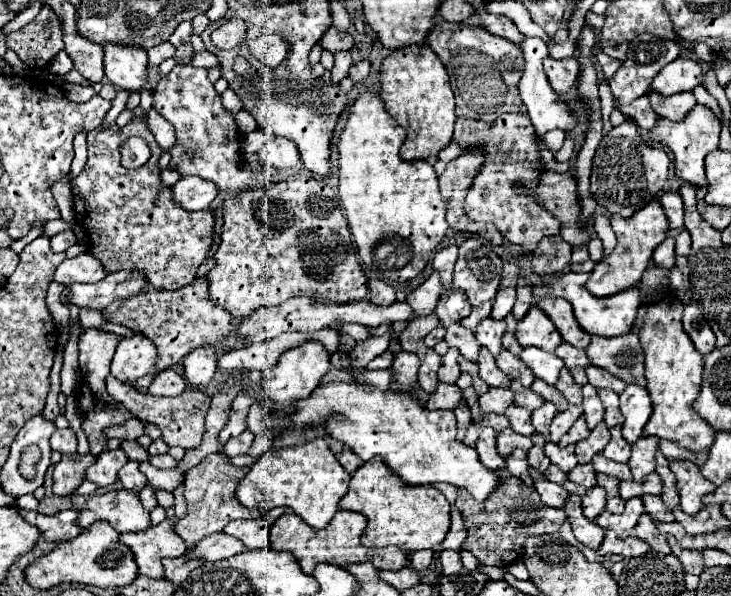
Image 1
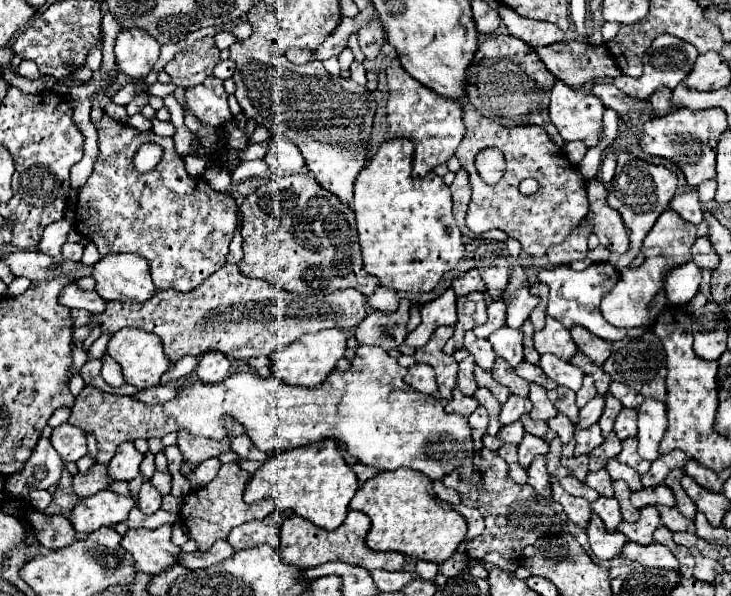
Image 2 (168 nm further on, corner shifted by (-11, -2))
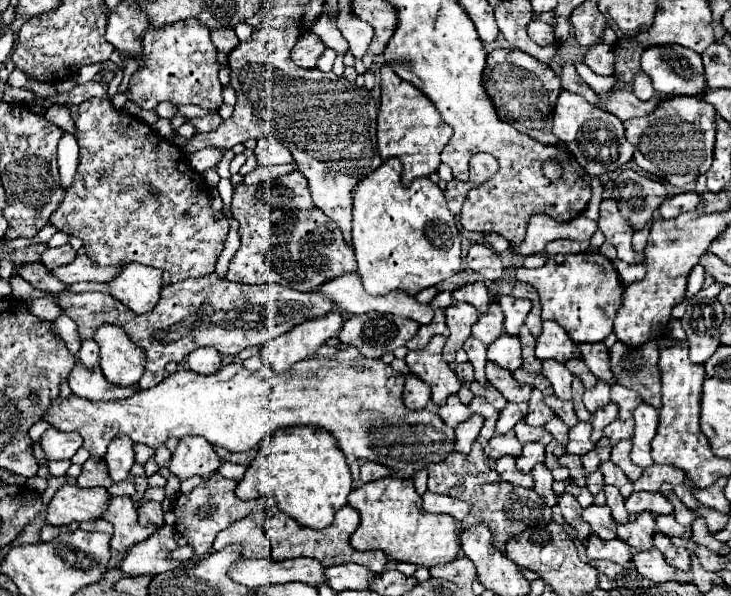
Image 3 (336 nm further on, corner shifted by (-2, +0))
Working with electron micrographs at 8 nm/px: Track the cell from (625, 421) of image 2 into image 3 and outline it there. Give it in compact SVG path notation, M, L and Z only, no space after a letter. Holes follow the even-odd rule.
M616 419L608 427L604 427L604 435L610 437L612 445L624 437L632 437L632 433L634 433L634 419L626 419L626 421Z

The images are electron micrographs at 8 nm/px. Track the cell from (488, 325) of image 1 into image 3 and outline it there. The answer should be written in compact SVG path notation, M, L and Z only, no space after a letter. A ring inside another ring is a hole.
M500 335L494 343L488 345L488 359L514 371L522 365L522 349L520 339L514 335Z

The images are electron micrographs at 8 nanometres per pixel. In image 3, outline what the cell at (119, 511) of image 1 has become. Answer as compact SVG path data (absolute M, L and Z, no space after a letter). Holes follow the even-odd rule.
M64 483L48 505L46 521L50 525L84 523L102 517L110 505L110 493L102 487L80 489L72 483Z

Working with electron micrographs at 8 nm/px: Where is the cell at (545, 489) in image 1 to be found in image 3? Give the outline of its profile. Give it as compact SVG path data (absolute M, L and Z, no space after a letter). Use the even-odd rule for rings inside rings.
M562 493L562 495L558 495L558 507L560 507L566 523L576 531L576 537L580 541L584 541L590 535L590 525L582 519L580 503L570 493Z

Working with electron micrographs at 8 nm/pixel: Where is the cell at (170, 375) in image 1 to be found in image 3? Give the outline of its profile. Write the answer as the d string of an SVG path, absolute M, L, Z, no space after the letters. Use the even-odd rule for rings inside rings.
M78 365L72 369L68 377L68 385L76 397L84 397L90 401L114 401L114 399L126 399L132 397L138 387L118 387L106 381L102 371L86 371L84 365Z

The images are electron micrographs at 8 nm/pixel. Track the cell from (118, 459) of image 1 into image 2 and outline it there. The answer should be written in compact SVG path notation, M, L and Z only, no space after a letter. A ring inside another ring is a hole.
M133 443L119 445L113 461L109 463L109 477L115 481L131 481L139 475L139 465L143 455L135 449Z

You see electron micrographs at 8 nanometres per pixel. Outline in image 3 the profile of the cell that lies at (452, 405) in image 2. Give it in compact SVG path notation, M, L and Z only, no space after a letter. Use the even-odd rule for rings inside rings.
M450 395L450 397L448 397L448 401L446 401L446 405L442 405L442 407L440 407L438 415L444 419L444 423L446 423L446 425L456 427L458 423L466 421L466 419L472 415L472 411L470 411L470 407L468 407L468 405L464 405L456 395Z

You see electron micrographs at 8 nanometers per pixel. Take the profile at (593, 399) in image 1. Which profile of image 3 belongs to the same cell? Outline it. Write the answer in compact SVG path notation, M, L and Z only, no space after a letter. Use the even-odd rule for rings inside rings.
M608 403L606 407L602 407L602 409L596 411L596 415L592 417L592 427L594 427L594 431L592 431L592 441L594 441L594 443L602 437L602 429L604 429L608 423L612 423L616 417L618 417L618 407L616 407L614 403Z

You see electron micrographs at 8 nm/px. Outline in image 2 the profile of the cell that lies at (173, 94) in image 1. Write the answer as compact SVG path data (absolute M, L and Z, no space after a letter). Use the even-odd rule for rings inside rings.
M207 77L205 83L187 89L185 99L189 111L205 125L213 125L219 129L225 121L233 119L227 105L223 81L217 77Z

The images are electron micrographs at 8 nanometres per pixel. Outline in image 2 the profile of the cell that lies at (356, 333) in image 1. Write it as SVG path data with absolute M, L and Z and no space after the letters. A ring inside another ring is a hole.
M403 299L399 309L391 315L371 311L359 327L355 327L355 339L359 345L375 345L385 351L399 349L407 337L409 323L409 301Z

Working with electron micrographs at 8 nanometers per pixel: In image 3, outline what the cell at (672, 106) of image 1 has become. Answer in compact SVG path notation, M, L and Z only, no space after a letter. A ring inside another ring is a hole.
M640 71L640 75L634 77L634 95L636 95L640 101L648 101L648 99L652 99L652 97L656 95L650 77L648 77L646 73L642 73L642 71Z

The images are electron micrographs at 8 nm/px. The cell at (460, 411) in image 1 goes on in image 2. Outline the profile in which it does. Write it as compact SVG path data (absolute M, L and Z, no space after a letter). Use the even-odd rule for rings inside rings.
M477 407L475 413L469 417L469 425L471 425L471 431L473 431L475 451L481 451L483 449L481 439L483 439L485 431L487 431L487 421L489 421L489 417L487 417L487 411L483 407Z

